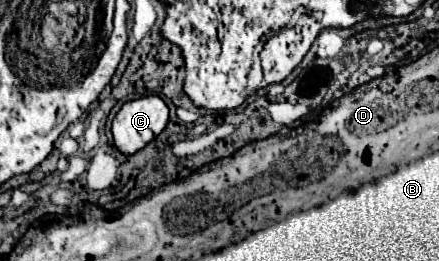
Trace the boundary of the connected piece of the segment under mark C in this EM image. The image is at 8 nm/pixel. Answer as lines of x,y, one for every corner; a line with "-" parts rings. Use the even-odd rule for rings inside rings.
157,95
127,101
113,119
115,147
123,155
133,155
151,143
167,125
169,109

